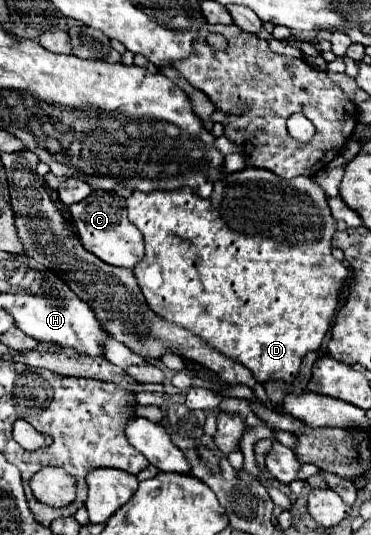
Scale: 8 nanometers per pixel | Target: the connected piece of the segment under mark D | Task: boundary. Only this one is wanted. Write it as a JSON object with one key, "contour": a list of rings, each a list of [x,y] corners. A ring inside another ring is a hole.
{"contour":[[[242,169],[236,173],[230,173],[226,179],[234,179],[234,181],[218,181],[218,185],[214,185],[214,193],[210,199],[200,199],[192,189],[178,189],[178,193],[162,193],[162,191],[152,191],[152,193],[142,193],[142,191],[134,191],[128,199],[126,199],[126,207],[128,207],[128,219],[142,231],[144,235],[144,243],[146,243],[146,257],[134,267],[134,275],[138,279],[138,285],[146,297],[148,307],[162,319],[182,325],[184,329],[192,331],[194,335],[202,337],[202,341],[206,341],[212,349],[220,351],[222,355],[242,363],[244,367],[248,367],[252,371],[252,375],[260,381],[284,381],[284,383],[294,383],[294,379],[298,377],[298,369],[302,359],[310,353],[310,351],[318,351],[328,329],[332,323],[332,317],[336,313],[338,301],[340,301],[340,289],[348,277],[348,269],[336,261],[330,253],[330,241],[332,235],[336,231],[336,221],[330,215],[328,203],[326,203],[326,193],[310,179],[310,177],[294,177],[294,179],[282,179],[266,169]],[[158,237],[178,237],[172,241],[170,249],[166,251],[164,247],[158,249],[150,249],[150,245],[154,245],[154,241],[158,241]]]}

